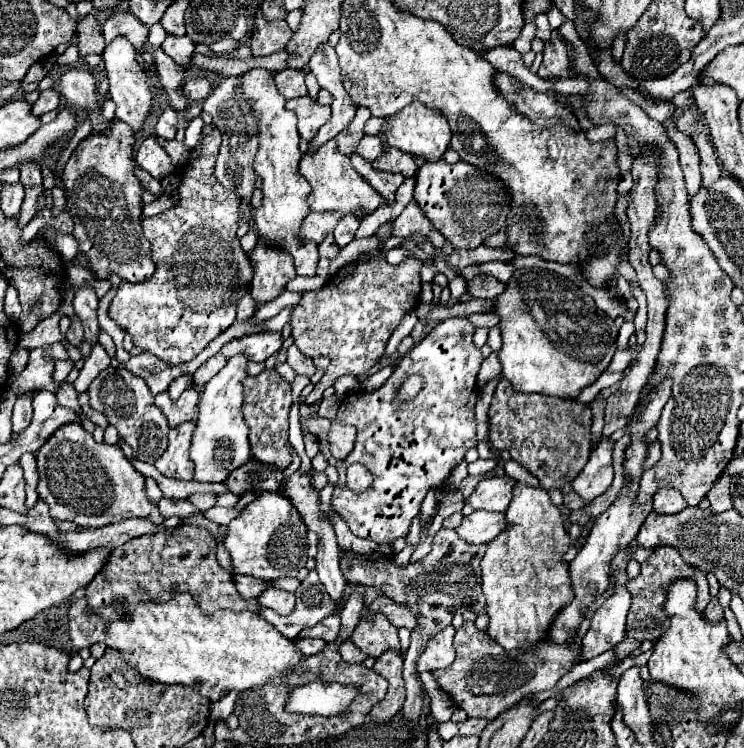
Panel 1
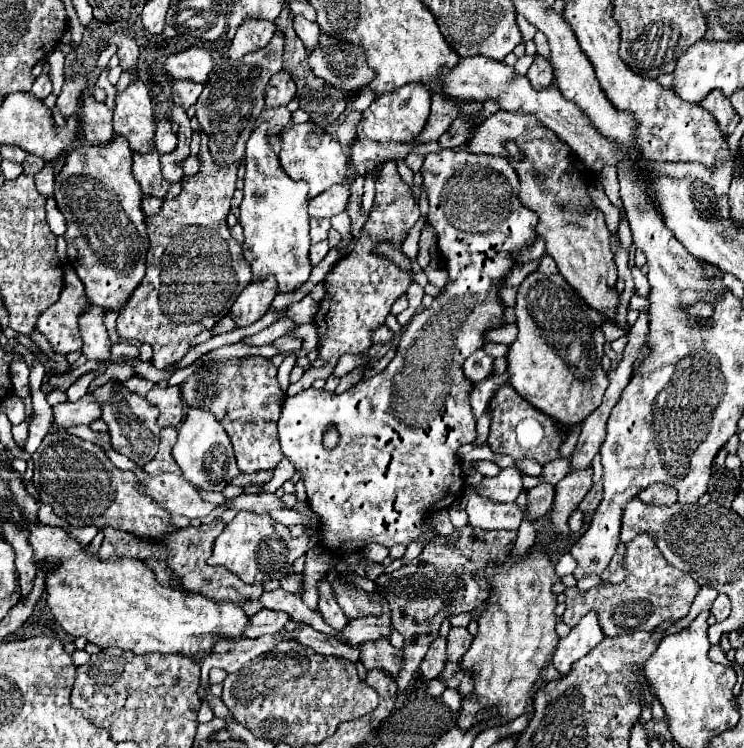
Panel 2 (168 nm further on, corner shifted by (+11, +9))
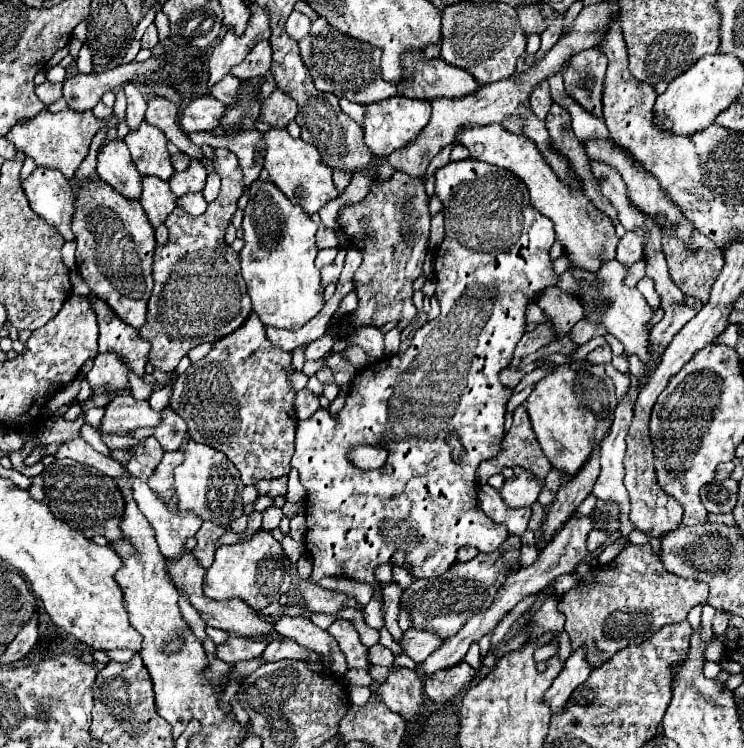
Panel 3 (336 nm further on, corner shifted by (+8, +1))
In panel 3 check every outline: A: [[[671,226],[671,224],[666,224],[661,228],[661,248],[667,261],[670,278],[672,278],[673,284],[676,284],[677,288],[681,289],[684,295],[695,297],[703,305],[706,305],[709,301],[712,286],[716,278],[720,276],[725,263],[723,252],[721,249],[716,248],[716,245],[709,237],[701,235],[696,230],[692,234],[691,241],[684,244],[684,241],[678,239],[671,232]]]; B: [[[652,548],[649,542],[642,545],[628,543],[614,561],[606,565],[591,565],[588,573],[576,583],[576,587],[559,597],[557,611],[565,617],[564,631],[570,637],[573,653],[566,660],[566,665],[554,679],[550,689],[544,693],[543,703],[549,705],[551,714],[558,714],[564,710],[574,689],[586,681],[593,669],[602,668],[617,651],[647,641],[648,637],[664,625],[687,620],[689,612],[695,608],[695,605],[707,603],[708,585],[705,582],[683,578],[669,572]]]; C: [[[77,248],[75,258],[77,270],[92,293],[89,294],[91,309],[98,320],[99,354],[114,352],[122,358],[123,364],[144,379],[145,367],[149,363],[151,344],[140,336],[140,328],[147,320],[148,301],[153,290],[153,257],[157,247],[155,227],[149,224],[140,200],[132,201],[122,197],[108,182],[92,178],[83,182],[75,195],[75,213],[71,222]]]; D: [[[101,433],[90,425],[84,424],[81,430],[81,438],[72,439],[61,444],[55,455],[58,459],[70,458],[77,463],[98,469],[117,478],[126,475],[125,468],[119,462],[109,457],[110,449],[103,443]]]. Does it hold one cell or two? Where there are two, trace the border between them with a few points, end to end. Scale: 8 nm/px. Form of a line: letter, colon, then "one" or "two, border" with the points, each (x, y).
A: one
B: two, border (573, 652), (577, 648), (582, 647), (585, 650), (587, 663), (592, 670)
C: two, border (92, 293), (101, 298), (120, 318), (138, 330)
D: two, border (81, 438), (94, 449), (108, 456)

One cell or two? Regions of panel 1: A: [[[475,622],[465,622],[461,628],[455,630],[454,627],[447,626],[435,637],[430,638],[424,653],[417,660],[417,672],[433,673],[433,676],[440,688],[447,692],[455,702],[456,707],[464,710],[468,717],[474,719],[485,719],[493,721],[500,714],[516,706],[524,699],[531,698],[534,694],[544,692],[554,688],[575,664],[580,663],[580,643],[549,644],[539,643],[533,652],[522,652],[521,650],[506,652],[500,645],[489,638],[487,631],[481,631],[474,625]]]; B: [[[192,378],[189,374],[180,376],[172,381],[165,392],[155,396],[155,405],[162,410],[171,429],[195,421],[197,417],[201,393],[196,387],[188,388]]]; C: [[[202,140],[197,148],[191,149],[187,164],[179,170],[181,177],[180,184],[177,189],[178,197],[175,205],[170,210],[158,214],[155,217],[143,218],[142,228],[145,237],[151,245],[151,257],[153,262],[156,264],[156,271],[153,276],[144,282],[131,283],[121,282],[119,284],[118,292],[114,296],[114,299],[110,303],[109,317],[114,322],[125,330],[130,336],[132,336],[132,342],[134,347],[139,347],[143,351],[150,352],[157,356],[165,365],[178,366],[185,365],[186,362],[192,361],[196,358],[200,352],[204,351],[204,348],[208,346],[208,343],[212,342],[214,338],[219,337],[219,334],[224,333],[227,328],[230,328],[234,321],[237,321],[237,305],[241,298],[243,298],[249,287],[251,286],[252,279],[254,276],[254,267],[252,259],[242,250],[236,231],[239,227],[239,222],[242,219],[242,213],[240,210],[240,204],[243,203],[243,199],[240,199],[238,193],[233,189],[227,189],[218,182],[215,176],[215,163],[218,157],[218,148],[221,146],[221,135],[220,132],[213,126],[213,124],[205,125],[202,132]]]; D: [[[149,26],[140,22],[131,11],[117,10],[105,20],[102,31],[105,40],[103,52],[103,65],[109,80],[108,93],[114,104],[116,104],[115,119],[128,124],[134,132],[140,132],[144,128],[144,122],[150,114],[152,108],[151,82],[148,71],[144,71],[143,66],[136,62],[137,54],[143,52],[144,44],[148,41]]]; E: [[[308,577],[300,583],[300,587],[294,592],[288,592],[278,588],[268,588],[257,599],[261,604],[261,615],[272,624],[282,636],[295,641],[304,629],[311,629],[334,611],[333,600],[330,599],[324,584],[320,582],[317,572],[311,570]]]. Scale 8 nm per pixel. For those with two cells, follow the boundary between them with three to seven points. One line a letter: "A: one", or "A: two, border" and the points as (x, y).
A: two, border (457, 630), (452, 640), (455, 651), (454, 658), (445, 668), (435, 669), (432, 672)
B: two, border (188, 388), (173, 400), (165, 390)
C: one
D: two, border (105, 45), (115, 37), (122, 36), (137, 53)
E: two, border (295, 593), (294, 607), (287, 614), (279, 614), (271, 608), (262, 607)

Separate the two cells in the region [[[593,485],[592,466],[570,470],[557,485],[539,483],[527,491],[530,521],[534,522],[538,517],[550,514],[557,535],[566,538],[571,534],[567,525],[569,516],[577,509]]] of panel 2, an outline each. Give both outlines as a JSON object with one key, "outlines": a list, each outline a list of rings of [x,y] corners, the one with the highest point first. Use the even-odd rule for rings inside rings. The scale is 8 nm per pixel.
{"outlines":[[[[592,466],[585,469],[570,470],[565,477],[558,481],[557,485],[554,485],[555,501],[550,517],[560,538],[566,538],[571,534],[567,525],[569,516],[577,509],[593,485]]],[[[539,483],[536,487],[527,491],[528,515],[530,521],[534,522],[538,517],[550,514],[555,501],[555,487],[550,483]]]]}

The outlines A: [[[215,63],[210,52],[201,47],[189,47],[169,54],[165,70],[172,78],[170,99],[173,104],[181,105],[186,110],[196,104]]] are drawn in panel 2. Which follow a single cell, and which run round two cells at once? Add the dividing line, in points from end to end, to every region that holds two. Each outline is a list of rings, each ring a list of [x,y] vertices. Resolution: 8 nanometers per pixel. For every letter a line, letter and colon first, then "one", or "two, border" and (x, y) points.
A: two, border (172, 78), (189, 79), (203, 84)

